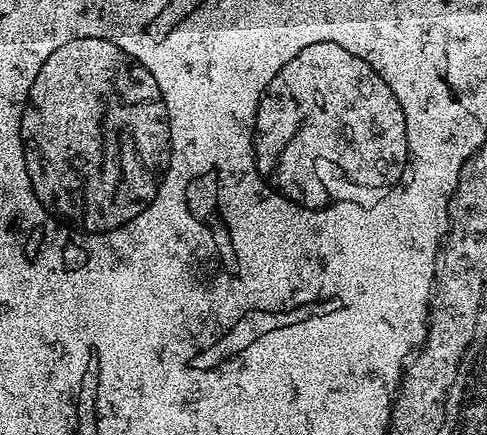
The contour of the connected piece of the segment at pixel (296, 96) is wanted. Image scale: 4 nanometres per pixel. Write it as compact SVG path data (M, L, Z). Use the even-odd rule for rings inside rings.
M314 42L314 46L306 46L270 82L264 91L264 97L256 111L256 126L252 138L252 148L256 151L256 169L260 176L285 198L304 208L322 208L329 202L343 202L345 204L371 204L373 200L381 200L392 187L400 181L404 167L408 164L408 143L406 142L406 118L402 114L402 106L398 106L398 98L390 91L390 86L382 82L382 78L362 58L354 58L350 50L342 50L342 46L334 46L334 42Z

